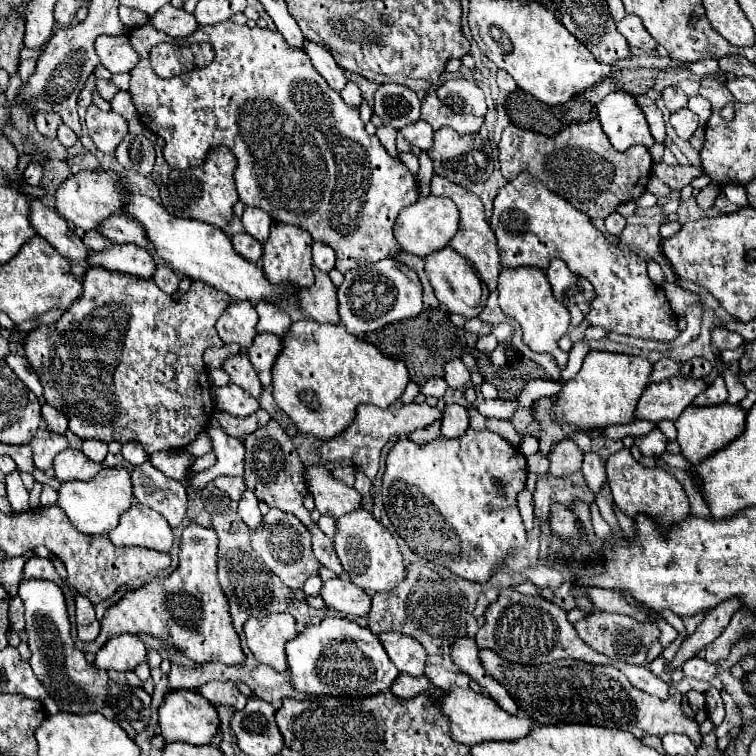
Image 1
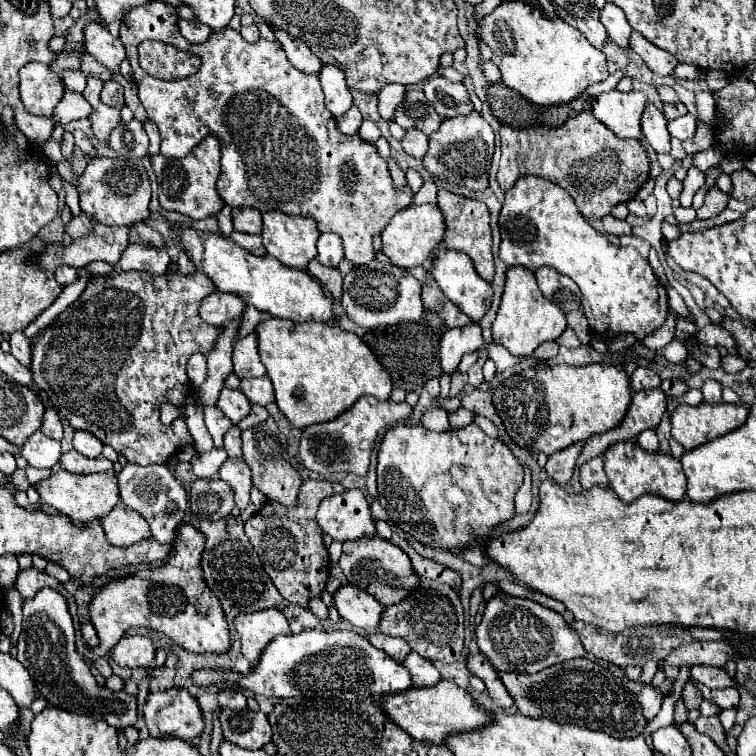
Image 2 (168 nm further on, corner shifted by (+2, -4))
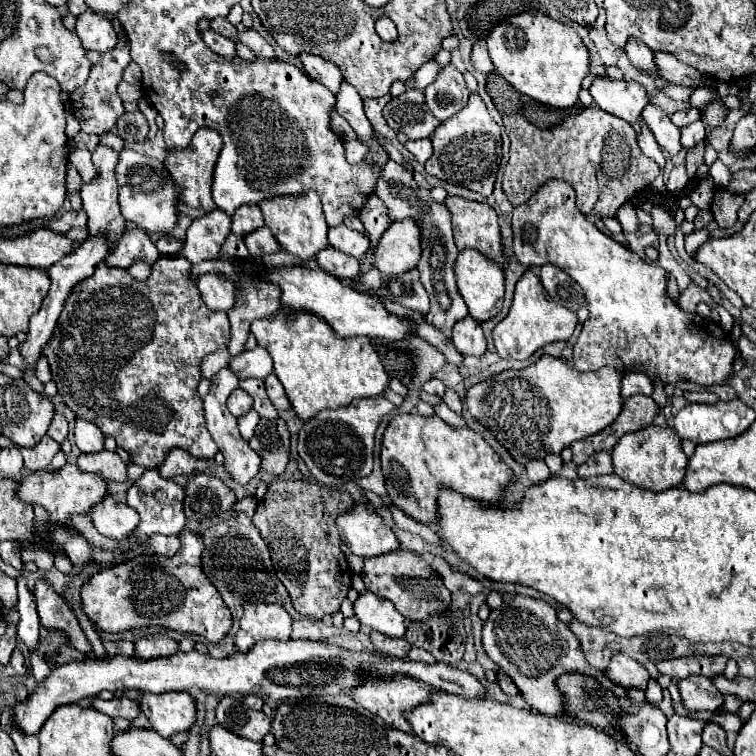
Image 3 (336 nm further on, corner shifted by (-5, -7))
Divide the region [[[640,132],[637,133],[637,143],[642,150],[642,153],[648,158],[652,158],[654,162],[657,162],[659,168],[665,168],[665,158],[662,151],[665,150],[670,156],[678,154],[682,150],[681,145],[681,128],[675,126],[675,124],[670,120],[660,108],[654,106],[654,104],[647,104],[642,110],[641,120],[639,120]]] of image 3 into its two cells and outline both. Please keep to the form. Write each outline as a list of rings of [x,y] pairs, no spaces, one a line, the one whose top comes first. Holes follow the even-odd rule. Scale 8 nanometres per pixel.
[[[651,103],[647,104],[642,110],[641,120],[652,130],[660,149],[668,152],[670,156],[674,156],[682,150],[683,147],[680,143],[681,128],[675,126],[670,117],[660,108]]]
[[[639,120],[639,124],[640,128],[642,128],[637,133],[637,143],[640,150],[642,150],[645,156],[657,162],[659,168],[665,168],[665,158],[664,154],[662,154],[663,149],[660,149],[660,145],[656,142],[652,130],[650,130],[650,127],[643,120]]]

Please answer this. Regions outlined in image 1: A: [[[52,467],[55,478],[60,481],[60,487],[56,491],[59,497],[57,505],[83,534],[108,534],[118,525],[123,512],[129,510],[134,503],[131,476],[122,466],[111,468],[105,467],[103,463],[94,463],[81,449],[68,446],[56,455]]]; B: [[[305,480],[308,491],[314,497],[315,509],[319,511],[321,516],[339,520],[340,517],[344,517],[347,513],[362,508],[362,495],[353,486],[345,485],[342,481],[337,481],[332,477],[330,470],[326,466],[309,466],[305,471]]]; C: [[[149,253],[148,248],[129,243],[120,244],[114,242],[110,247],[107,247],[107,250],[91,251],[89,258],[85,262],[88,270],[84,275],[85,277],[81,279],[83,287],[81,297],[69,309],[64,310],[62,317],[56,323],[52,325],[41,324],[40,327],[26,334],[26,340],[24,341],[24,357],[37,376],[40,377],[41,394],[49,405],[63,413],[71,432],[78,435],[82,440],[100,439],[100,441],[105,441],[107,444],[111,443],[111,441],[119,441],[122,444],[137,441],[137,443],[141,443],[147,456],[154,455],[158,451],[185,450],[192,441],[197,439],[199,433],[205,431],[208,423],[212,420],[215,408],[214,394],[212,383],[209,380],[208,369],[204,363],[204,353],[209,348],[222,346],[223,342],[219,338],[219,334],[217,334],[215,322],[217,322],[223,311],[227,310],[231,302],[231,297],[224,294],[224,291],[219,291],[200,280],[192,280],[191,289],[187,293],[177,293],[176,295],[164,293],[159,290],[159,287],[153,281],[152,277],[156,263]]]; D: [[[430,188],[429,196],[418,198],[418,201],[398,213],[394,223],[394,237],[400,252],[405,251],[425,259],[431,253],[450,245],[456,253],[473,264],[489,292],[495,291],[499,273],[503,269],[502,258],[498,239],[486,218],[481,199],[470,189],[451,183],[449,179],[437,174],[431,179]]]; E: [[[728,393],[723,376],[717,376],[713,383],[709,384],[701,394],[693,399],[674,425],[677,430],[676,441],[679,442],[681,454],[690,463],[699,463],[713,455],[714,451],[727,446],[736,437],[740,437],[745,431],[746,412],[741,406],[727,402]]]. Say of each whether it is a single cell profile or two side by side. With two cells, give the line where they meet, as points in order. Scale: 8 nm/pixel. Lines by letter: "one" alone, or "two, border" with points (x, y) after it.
A: two, border (104, 466), (87, 480), (68, 479), (60, 483)
B: one
C: two, border (87, 266), (99, 265), (109, 270), (134, 274), (137, 277), (151, 278)
D: two, border (430, 194), (446, 196), (458, 209), (459, 223), (449, 240), (450, 244)
E: two, border (726, 402), (707, 406), (691, 404)

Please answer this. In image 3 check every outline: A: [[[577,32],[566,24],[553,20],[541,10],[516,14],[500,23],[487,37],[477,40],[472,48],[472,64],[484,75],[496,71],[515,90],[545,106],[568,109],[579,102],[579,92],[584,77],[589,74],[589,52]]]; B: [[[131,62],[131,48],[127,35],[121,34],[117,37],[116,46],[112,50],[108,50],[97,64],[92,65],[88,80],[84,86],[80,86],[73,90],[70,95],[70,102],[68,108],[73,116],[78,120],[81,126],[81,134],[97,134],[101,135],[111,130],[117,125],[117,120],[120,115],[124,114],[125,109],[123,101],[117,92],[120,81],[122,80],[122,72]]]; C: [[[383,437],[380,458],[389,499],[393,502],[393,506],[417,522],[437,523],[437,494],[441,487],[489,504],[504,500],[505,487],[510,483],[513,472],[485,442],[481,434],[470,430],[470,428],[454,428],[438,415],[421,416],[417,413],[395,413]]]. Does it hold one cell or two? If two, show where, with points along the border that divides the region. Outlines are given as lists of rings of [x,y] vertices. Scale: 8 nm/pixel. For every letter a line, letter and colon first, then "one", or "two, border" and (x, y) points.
A: two, border (485, 39), (487, 52), (495, 70)
B: one
C: one

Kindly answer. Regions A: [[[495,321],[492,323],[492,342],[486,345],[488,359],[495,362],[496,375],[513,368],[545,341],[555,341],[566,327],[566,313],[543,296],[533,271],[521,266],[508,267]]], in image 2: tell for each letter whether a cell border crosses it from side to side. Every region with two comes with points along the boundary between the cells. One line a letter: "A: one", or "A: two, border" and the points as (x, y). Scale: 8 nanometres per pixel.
A: two, border (492, 342), (494, 341), (502, 345), (511, 354), (521, 358)

